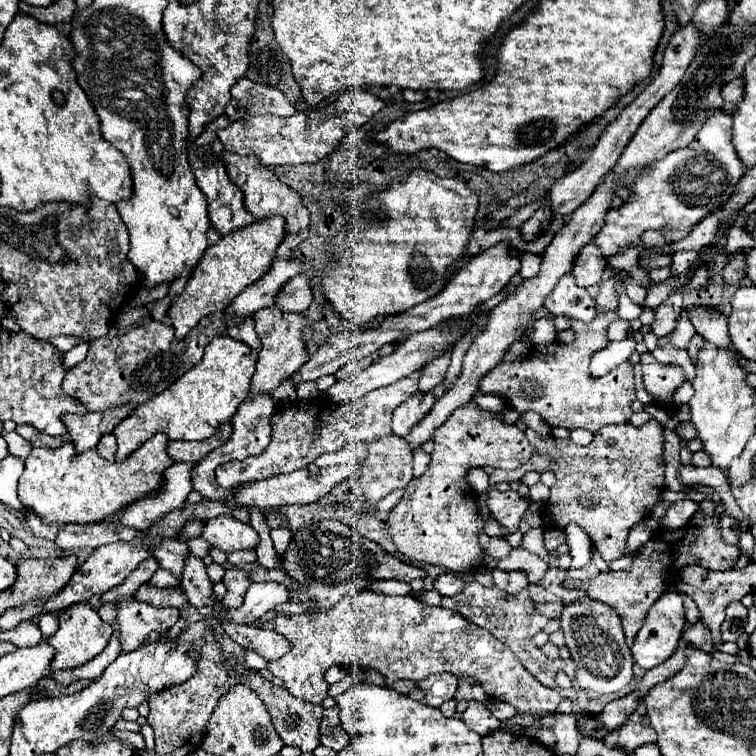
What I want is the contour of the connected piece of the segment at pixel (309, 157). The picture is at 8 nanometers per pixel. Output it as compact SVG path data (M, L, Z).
M352 90L342 94L336 102L324 106L324 108L314 108L314 116L306 112L296 112L294 116L280 118L280 116L254 116L248 122L234 122L228 128L218 130L218 138L224 144L224 150L236 152L242 156L254 154L262 164L266 166L280 166L280 164L306 164L306 162L318 162L324 156L328 156L336 146L342 136L348 132L360 128L366 124L380 108L384 102L376 98L374 94L366 90Z

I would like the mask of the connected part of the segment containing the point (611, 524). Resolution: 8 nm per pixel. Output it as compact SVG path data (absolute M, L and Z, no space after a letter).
M656 420L640 428L630 424L608 426L598 430L588 446L576 446L570 438L540 438L530 428L526 436L536 448L530 468L556 474L556 484L542 510L544 526L564 530L574 522L582 530L588 530L593 546L604 561L611 563L622 558L626 554L628 532L652 514L664 490L664 426Z

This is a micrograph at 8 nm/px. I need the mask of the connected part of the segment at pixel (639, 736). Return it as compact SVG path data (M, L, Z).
M626 722L618 730L618 744L626 750L634 750L646 742L656 742L656 732L652 728L644 728L638 722Z

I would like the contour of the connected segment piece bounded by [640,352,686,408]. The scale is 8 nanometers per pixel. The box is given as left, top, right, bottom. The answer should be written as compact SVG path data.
M650 352L640 356L640 368L646 392L656 404L660 404L660 408L670 408L674 392L686 380L682 368L674 364L658 364Z

